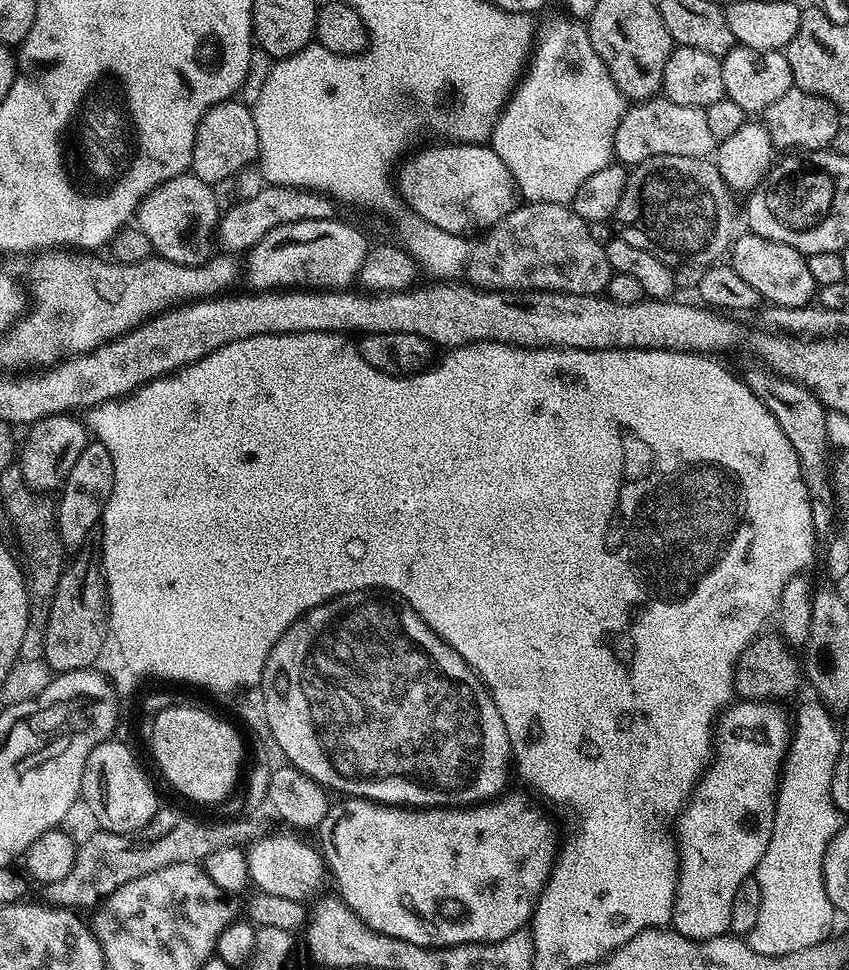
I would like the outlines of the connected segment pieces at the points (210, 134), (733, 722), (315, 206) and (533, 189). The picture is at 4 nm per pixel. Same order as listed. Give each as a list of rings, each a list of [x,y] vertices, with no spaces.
[[[224,101],[223,104],[209,109],[207,116],[201,121],[200,128],[197,129],[190,168],[193,175],[211,186],[216,186],[218,182],[238,173],[250,162],[255,163],[259,157],[256,123],[251,107],[238,101]]]
[[[736,702],[723,713],[718,724],[718,739],[714,744],[714,759],[708,766],[696,791],[678,816],[678,855],[680,874],[676,882],[674,926],[691,940],[709,940],[723,936],[730,929],[730,906],[738,886],[753,875],[760,864],[774,826],[776,786],[780,765],[788,749],[790,720],[772,702]]]
[[[268,184],[253,194],[249,200],[236,204],[225,211],[219,221],[218,242],[228,254],[234,254],[237,248],[245,251],[259,242],[268,232],[283,224],[296,223],[304,219],[333,219],[333,197],[327,192],[314,188],[296,188],[282,184]]]
[[[563,15],[550,17],[549,20],[544,20],[541,24],[538,24],[535,29],[534,47],[531,49],[530,59],[527,61],[508,103],[504,105],[490,137],[490,146],[498,154],[498,158],[502,158],[502,162],[506,162],[506,166],[510,170],[515,191],[519,195],[521,192],[524,195],[523,199],[533,204],[568,204],[574,198],[578,186],[582,186],[582,182],[586,182],[586,178],[590,178],[590,174],[598,174],[598,170],[602,170],[607,164],[613,163],[614,134],[618,130],[618,122],[624,117],[626,107],[626,97],[614,82],[610,70],[602,62],[598,50],[594,50],[587,27],[571,15]]]

